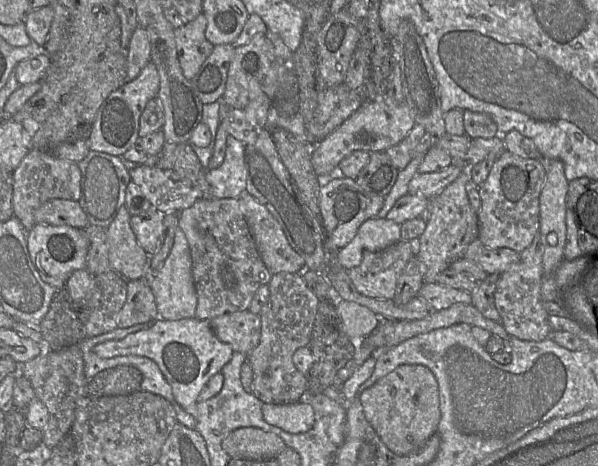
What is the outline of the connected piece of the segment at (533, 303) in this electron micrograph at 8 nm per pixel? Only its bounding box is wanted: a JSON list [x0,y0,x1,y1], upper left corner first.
[494,231,551,341]

